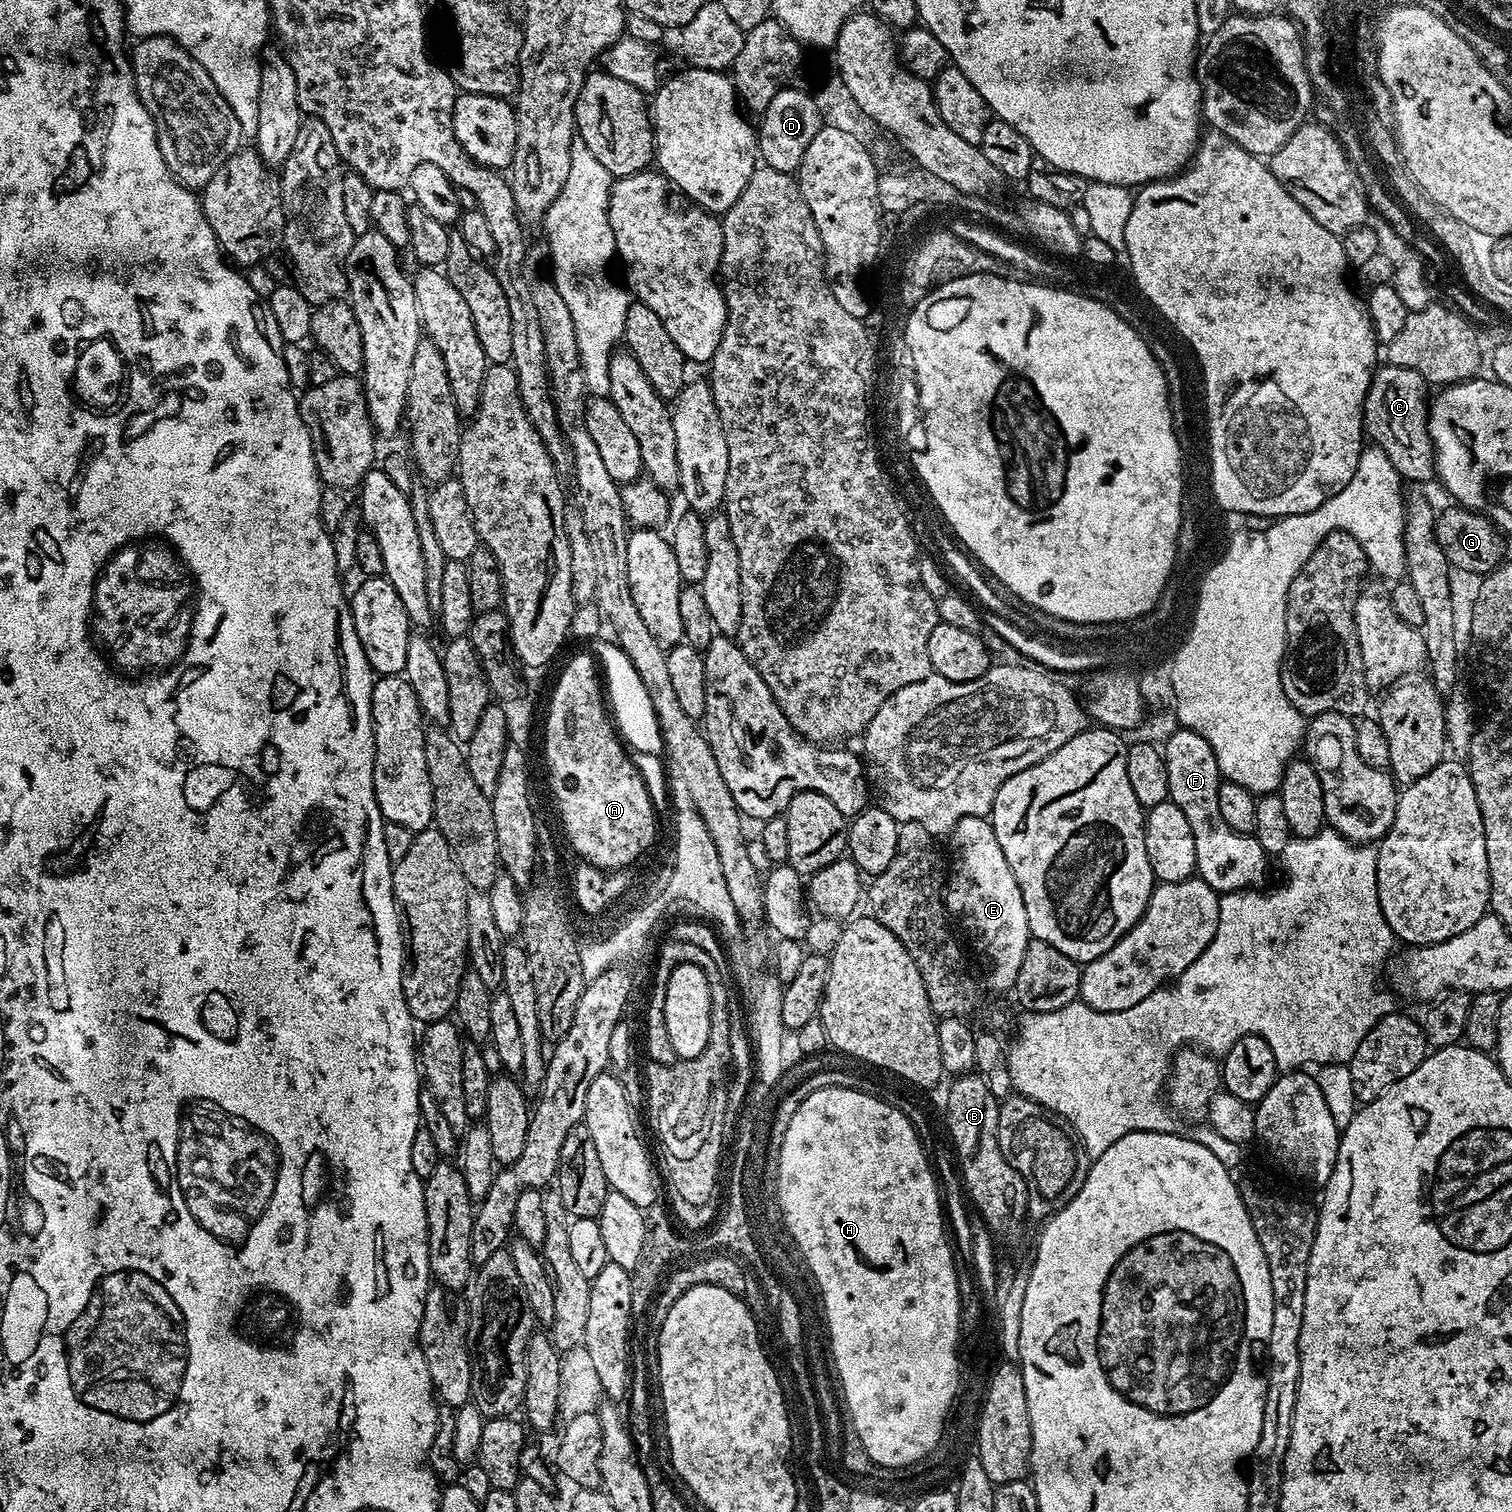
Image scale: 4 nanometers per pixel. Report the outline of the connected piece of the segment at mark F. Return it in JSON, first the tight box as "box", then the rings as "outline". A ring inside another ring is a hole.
{"box":[1162,727,1270,893],"outline":[[[1178,727],[1162,744],[1166,762],[1166,778],[1170,778],[1168,798],[1182,810],[1194,834],[1195,875],[1216,893],[1243,892],[1261,887],[1268,872],[1270,857],[1262,850],[1255,835],[1238,834],[1222,818],[1218,807],[1218,786],[1222,783],[1220,767],[1210,750],[1210,742],[1200,732]]]}

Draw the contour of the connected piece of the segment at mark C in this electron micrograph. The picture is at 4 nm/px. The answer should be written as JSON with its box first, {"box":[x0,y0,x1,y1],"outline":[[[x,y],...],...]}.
{"box":[1364,363,1436,482],"outline":[[[1385,363],[1372,374],[1372,384],[1364,397],[1364,430],[1367,439],[1390,458],[1394,470],[1408,482],[1433,479],[1436,454],[1428,436],[1429,397],[1424,397],[1426,382],[1414,370]]]}

